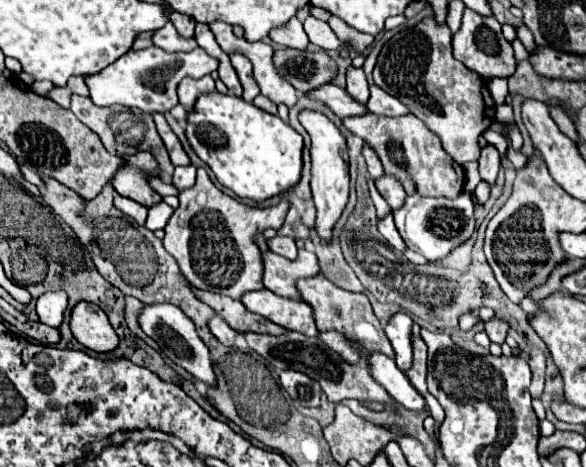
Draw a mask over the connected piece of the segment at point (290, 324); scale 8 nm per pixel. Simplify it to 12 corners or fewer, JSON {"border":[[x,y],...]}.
{"border":[[270,289],[248,291],[242,303],[290,331],[318,335],[312,309]]}

